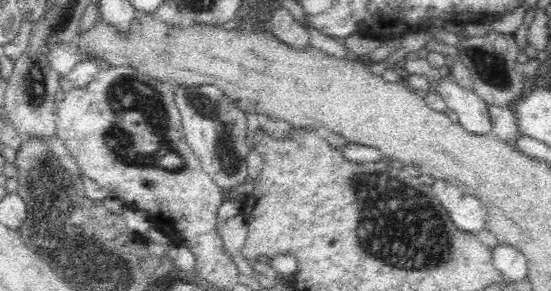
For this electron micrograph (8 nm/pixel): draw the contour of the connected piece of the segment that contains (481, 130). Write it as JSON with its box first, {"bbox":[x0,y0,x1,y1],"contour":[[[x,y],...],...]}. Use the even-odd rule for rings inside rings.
{"bbox":[405,75,493,135],"contour":[[[425,75],[408,76],[405,82],[419,94],[435,93],[447,103],[448,111],[459,115],[460,125],[474,135],[493,135],[487,103],[474,90],[466,90],[450,76],[430,81]]]}

